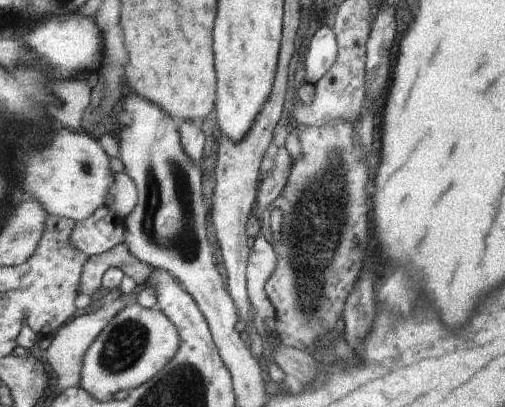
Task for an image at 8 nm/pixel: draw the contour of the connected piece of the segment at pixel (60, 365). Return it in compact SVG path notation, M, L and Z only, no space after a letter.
M115 299L115 301L111 301L111 303L105 303L96 311L75 317L75 319L67 323L66 326L61 327L57 334L52 336L51 345L48 345L48 348L43 352L42 360L48 361L49 365L53 368L53 373L57 375L57 389L59 389L59 391L79 385L83 354L90 348L90 345L100 334L100 331L103 331L107 323L124 307L125 302L121 301L121 299Z

